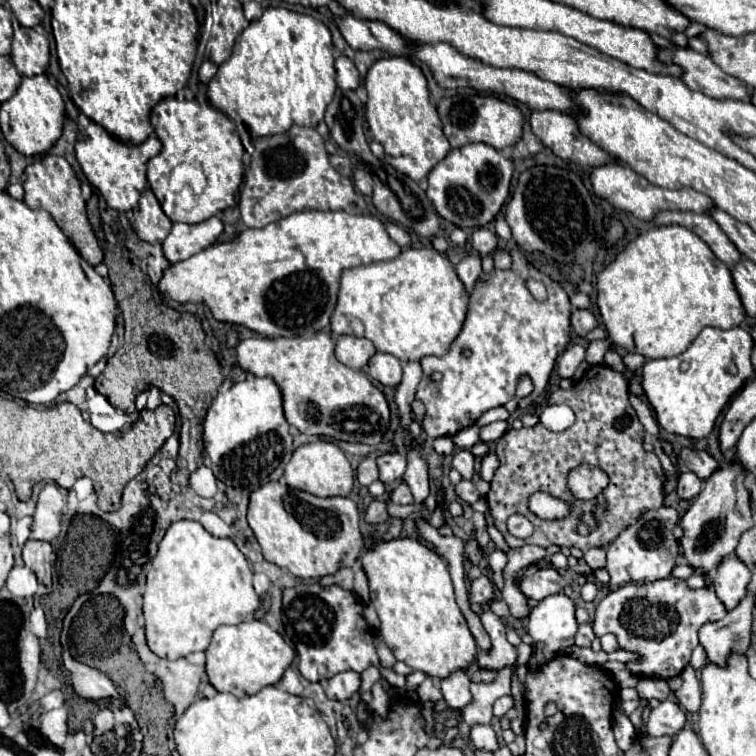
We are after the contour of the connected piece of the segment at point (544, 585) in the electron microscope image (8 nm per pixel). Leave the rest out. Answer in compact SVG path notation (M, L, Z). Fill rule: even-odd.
M551 566L537 570L531 576L525 576L519 584L519 590L527 596L527 598L535 598L535 600L543 600L551 594L559 594L563 592L565 586L565 578Z

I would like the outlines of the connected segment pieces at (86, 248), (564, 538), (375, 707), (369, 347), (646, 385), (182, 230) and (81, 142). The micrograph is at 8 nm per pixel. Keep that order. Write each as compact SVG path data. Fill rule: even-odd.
M45 154L41 158L37 158L33 164L29 164L25 168L25 198L23 202L29 208L39 208L39 210L47 210L51 214L51 218L55 218L55 224L63 230L63 234L73 242L73 246L79 250L79 254L91 264L97 266L103 260L103 252L95 240L95 234L89 226L87 214L85 214L85 200L81 196L81 188L79 188L79 180L71 168L71 164L63 158L63 156L51 156Z
M597 364L591 366L571 390L559 388L553 394L567 394L567 406L571 406L575 412L575 424L563 432L551 432L545 426L507 430L505 436L497 440L497 456L501 466L495 470L491 490L485 496L489 512L511 548L525 544L549 548L551 544L557 544L577 546L587 552L591 548L609 546L627 526L635 524L641 514L663 506L663 484L667 480L665 472L659 458L653 452L643 450L645 428L629 404L627 382L619 372L605 364ZM583 462L597 462L597 466L603 466L611 480L609 488L595 500L577 500L567 488L567 472ZM535 492L547 492L567 502L569 514L557 520L539 518L529 510L529 498ZM601 502L605 502L607 508L599 506ZM515 512L525 514L535 526L535 532L525 540L511 536L505 526L507 518ZM583 512L593 512L599 520L599 528L589 536L577 534L577 522Z
M377 682L375 686L373 686L373 702L371 702L371 710L381 718L381 720L385 720L387 718L387 714L389 714L389 696L387 696L387 692L381 688L381 684Z
M339 336L337 338L335 356L341 364L345 364L353 370L365 368L375 352L377 352L375 346L367 338L357 338L357 336Z
M703 328L691 348L675 358L647 360L641 368L641 386L659 426L665 432L705 438L711 434L717 416L729 398L755 374L751 364L753 338L743 328Z
M209 218L199 224L173 224L173 230L163 240L165 258L171 264L187 260L199 250L211 246L221 232L223 232L223 224L219 218Z
M91 122L87 128L79 130L77 144L75 144L77 162L83 170L83 174L101 192L107 206L113 210L119 210L119 212L127 212L137 206L139 196L141 196L143 188L147 186L145 164L149 158L157 156L159 150L161 150L161 142L155 134L151 134L151 138L147 138L143 144L135 146L135 144L125 144L125 142L117 140L115 136L107 134L95 122Z

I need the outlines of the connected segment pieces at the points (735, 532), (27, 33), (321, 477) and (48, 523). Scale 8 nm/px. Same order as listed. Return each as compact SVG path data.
M735 458L729 464L717 468L703 482L699 496L691 500L691 508L679 522L679 526L685 532L681 538L683 554L689 560L689 564L701 574L715 570L723 558L731 556L735 552L735 546L739 544L741 534L753 526L751 500L745 488L745 478L747 468L743 468Z
M13 20L13 48L11 60L21 76L43 74L49 64L49 40L33 28L21 26Z
M321 438L313 444L303 444L293 452L291 462L285 466L285 480L291 488L309 492L313 496L329 498L329 496L347 496L353 490L353 468L347 456L339 450L331 440Z
M47 484L41 490L37 500L37 510L33 514L33 526L31 526L29 538L45 540L45 542L51 542L53 538L57 538L63 510L65 510L65 498L53 484Z

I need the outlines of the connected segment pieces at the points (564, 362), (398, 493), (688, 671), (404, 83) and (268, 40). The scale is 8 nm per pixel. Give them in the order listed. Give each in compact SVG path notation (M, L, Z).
M581 344L569 346L557 360L557 372L561 378L573 378L577 366L585 360L585 348Z
M401 482L397 488L393 488L391 492L391 502L393 504L411 504L413 498L411 498L411 490L405 482Z
M687 666L681 672L681 688L673 690L677 702L681 708L685 708L687 712L699 712L701 708L701 682L695 678L695 670L691 666Z
M383 58L367 72L365 90L369 94L365 116L373 138L385 148L385 162L401 174L407 174L411 180L421 182L449 152L449 142L441 130L439 114L431 104L423 72L407 58Z
M267 8L263 16L251 22L235 42L233 54L227 62L223 62L207 86L209 102L221 112L237 112L245 122L251 134L269 136L287 132L293 124L299 126L317 126L325 108L329 106L335 94L335 58L333 58L333 42L327 26L307 14L297 14L287 8Z

